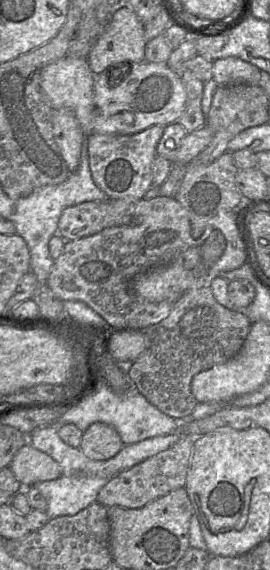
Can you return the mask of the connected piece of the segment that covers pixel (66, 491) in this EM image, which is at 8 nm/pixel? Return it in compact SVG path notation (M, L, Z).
M53 426L39 428L28 437L28 444L53 458L62 468L61 477L33 484L47 501L46 513L50 519L59 516L73 516L97 501L97 495L113 477L147 458L172 447L183 436L181 433L154 436L134 444L124 445L112 458L104 461L91 460L79 447L64 443Z

